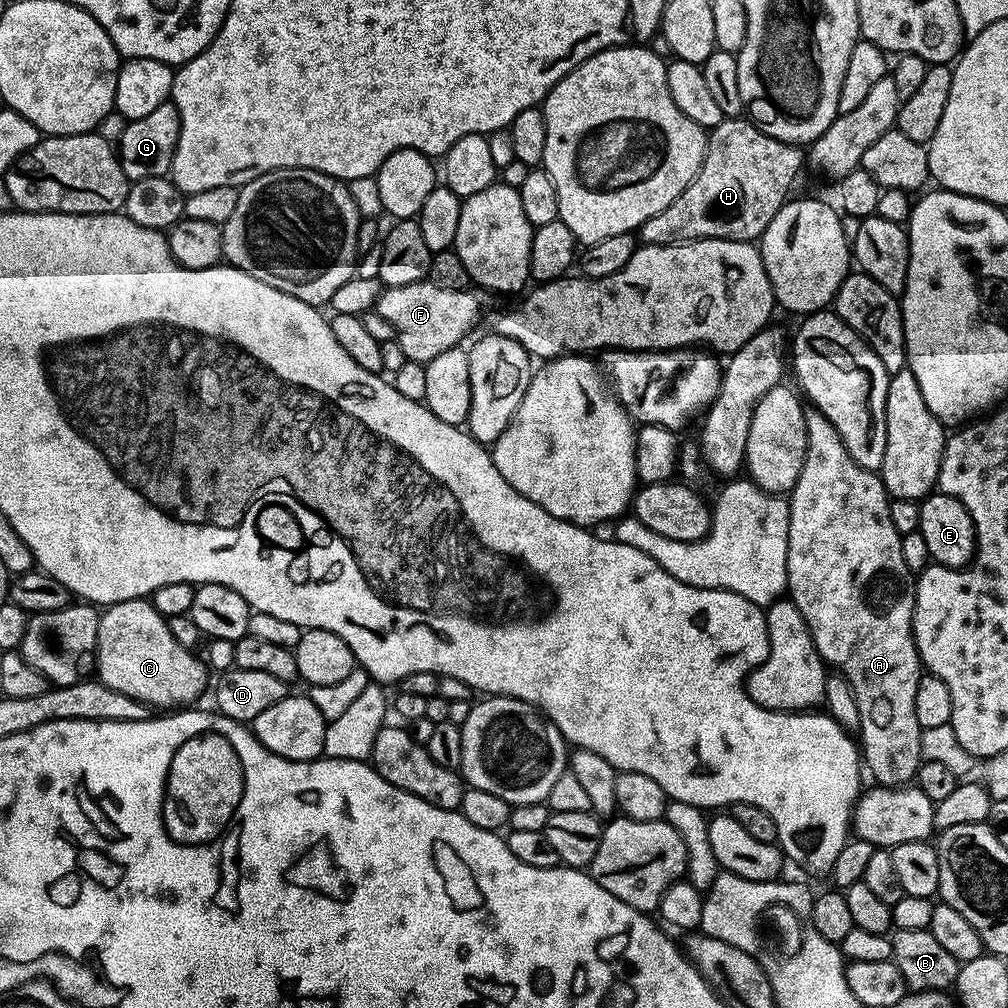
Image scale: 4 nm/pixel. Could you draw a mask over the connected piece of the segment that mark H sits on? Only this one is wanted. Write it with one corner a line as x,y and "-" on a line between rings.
726,118
719,126
707,133
708,149
696,177
654,218
638,229
638,240
645,244
681,244
687,240
747,240
759,241
761,234
770,226
770,218
789,199
788,191
796,175
806,164
806,156
795,144
784,144
778,138
766,135
747,118

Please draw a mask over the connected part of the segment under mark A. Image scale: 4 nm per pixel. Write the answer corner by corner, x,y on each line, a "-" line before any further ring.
811,406
805,407
804,421
806,422
806,454
802,462
802,470
796,479
796,485
790,489
790,495
787,497
790,522
788,523
788,549
786,550
786,574
788,575
786,592
798,606
821,660
829,669
835,670
846,678
846,682
854,694
854,702
858,702
858,714
860,715
858,744
862,749
862,760
867,771
868,768
872,771
872,776
876,779
873,781
877,785
885,788
899,788
911,781
908,779
915,774
916,767
922,764
920,755
922,729
918,718
914,718
914,694
918,692
918,682
922,675
920,655
912,637
912,615
914,614
914,594
916,593
914,576
908,571
906,562
902,558
901,535
898,530
894,530
894,522
890,522
890,497
887,490
884,489
879,475
873,469
858,466
858,462
854,462
854,458
850,458
838,430
834,430
832,423
818,409

